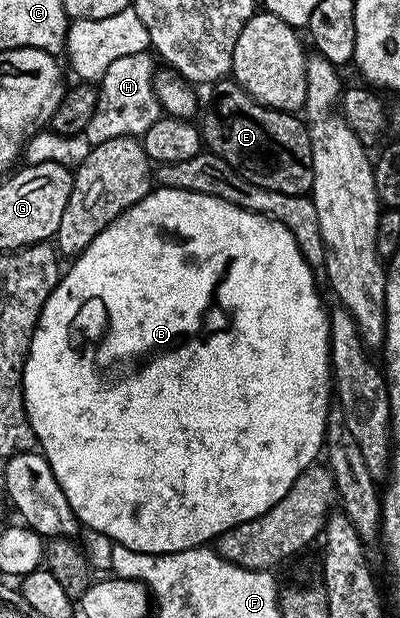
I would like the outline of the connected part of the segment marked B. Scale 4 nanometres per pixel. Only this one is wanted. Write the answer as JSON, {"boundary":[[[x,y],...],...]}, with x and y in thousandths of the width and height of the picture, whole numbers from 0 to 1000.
{"boundary":[[[415,304],[380,306],[345,327],[318,338],[310,346],[293,350],[268,364],[250,379],[245,379],[185,419],[178,432],[165,432],[163,442],[150,448],[148,456],[133,466],[133,472],[113,485],[108,503],[98,513],[95,524],[88,526],[88,536],[78,545],[78,561],[68,571],[68,581],[58,591],[58,652],[73,673],[73,686],[88,701],[88,714],[95,727],[115,741],[143,783],[163,796],[163,809],[183,822],[190,838],[210,853],[240,858],[248,864],[260,864],[290,883],[310,883],[333,893],[363,893],[365,896],[430,896],[455,890],[485,890],[490,887],[515,885],[535,879],[548,866],[560,864],[573,854],[603,848],[613,841],[633,841],[653,835],[723,790],[743,775],[755,762],[790,746],[788,739],[800,739],[808,725],[808,707],[813,706],[813,686],[818,684],[818,665],[833,655],[833,607],[828,604],[828,524],[823,519],[820,497],[808,497],[808,489],[798,484],[798,469],[788,464],[790,439],[780,437],[778,429],[758,419],[758,409],[748,405],[743,388],[713,362],[703,362],[680,353],[665,353],[650,346],[635,346],[620,340],[593,337],[550,320],[513,317],[493,311],[470,307],[423,307]]]}

